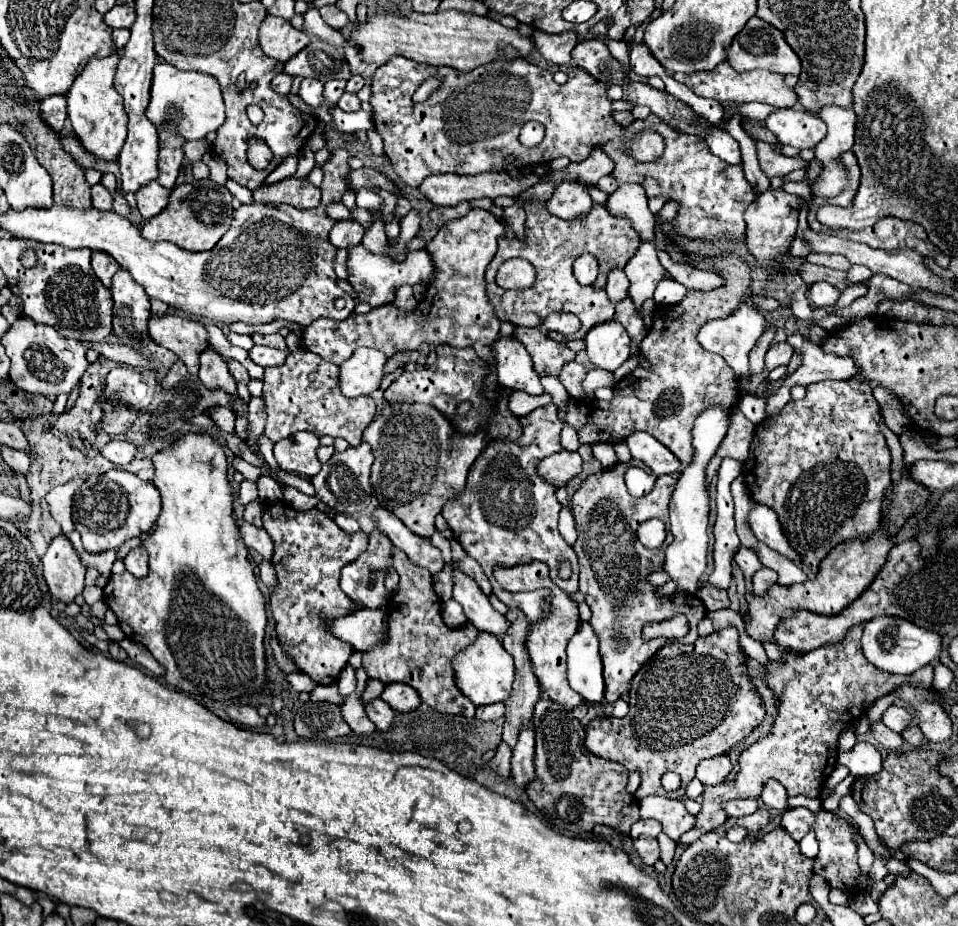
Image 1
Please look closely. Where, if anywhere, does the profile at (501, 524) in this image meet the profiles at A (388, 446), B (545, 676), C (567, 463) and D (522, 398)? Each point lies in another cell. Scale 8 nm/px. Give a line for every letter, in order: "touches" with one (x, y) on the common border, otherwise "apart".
A: touches (466, 478)
B: touches (549, 611)
C: touches (544, 458)
D: touches (534, 409)

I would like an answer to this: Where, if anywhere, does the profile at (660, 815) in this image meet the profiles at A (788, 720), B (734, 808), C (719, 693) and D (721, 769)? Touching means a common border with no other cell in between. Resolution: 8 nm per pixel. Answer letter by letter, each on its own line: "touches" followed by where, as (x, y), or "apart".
A: touches (689, 829)
B: apart
C: touches (661, 796)
D: apart

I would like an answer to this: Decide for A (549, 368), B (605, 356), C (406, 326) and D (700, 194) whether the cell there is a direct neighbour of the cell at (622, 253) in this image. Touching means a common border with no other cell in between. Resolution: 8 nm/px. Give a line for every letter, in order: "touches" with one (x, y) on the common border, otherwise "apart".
A: touches (527, 326)
B: touches (609, 321)
C: touches (485, 273)
D: apart

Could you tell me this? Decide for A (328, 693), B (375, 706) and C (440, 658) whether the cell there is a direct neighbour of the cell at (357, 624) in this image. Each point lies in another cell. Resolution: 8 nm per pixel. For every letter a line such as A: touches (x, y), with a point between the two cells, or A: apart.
A: apart
B: apart
C: touches (385, 635)

